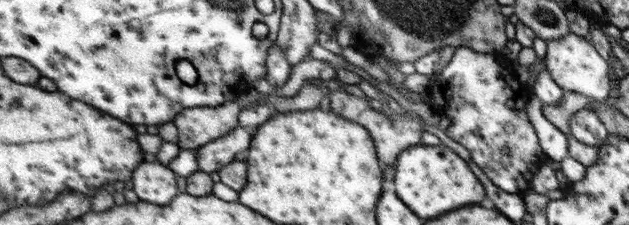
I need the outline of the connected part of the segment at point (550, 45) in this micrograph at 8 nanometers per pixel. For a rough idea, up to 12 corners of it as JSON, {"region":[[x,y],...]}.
{"region":[[574,33],[545,40],[546,70],[564,92],[606,100],[610,68]]}

